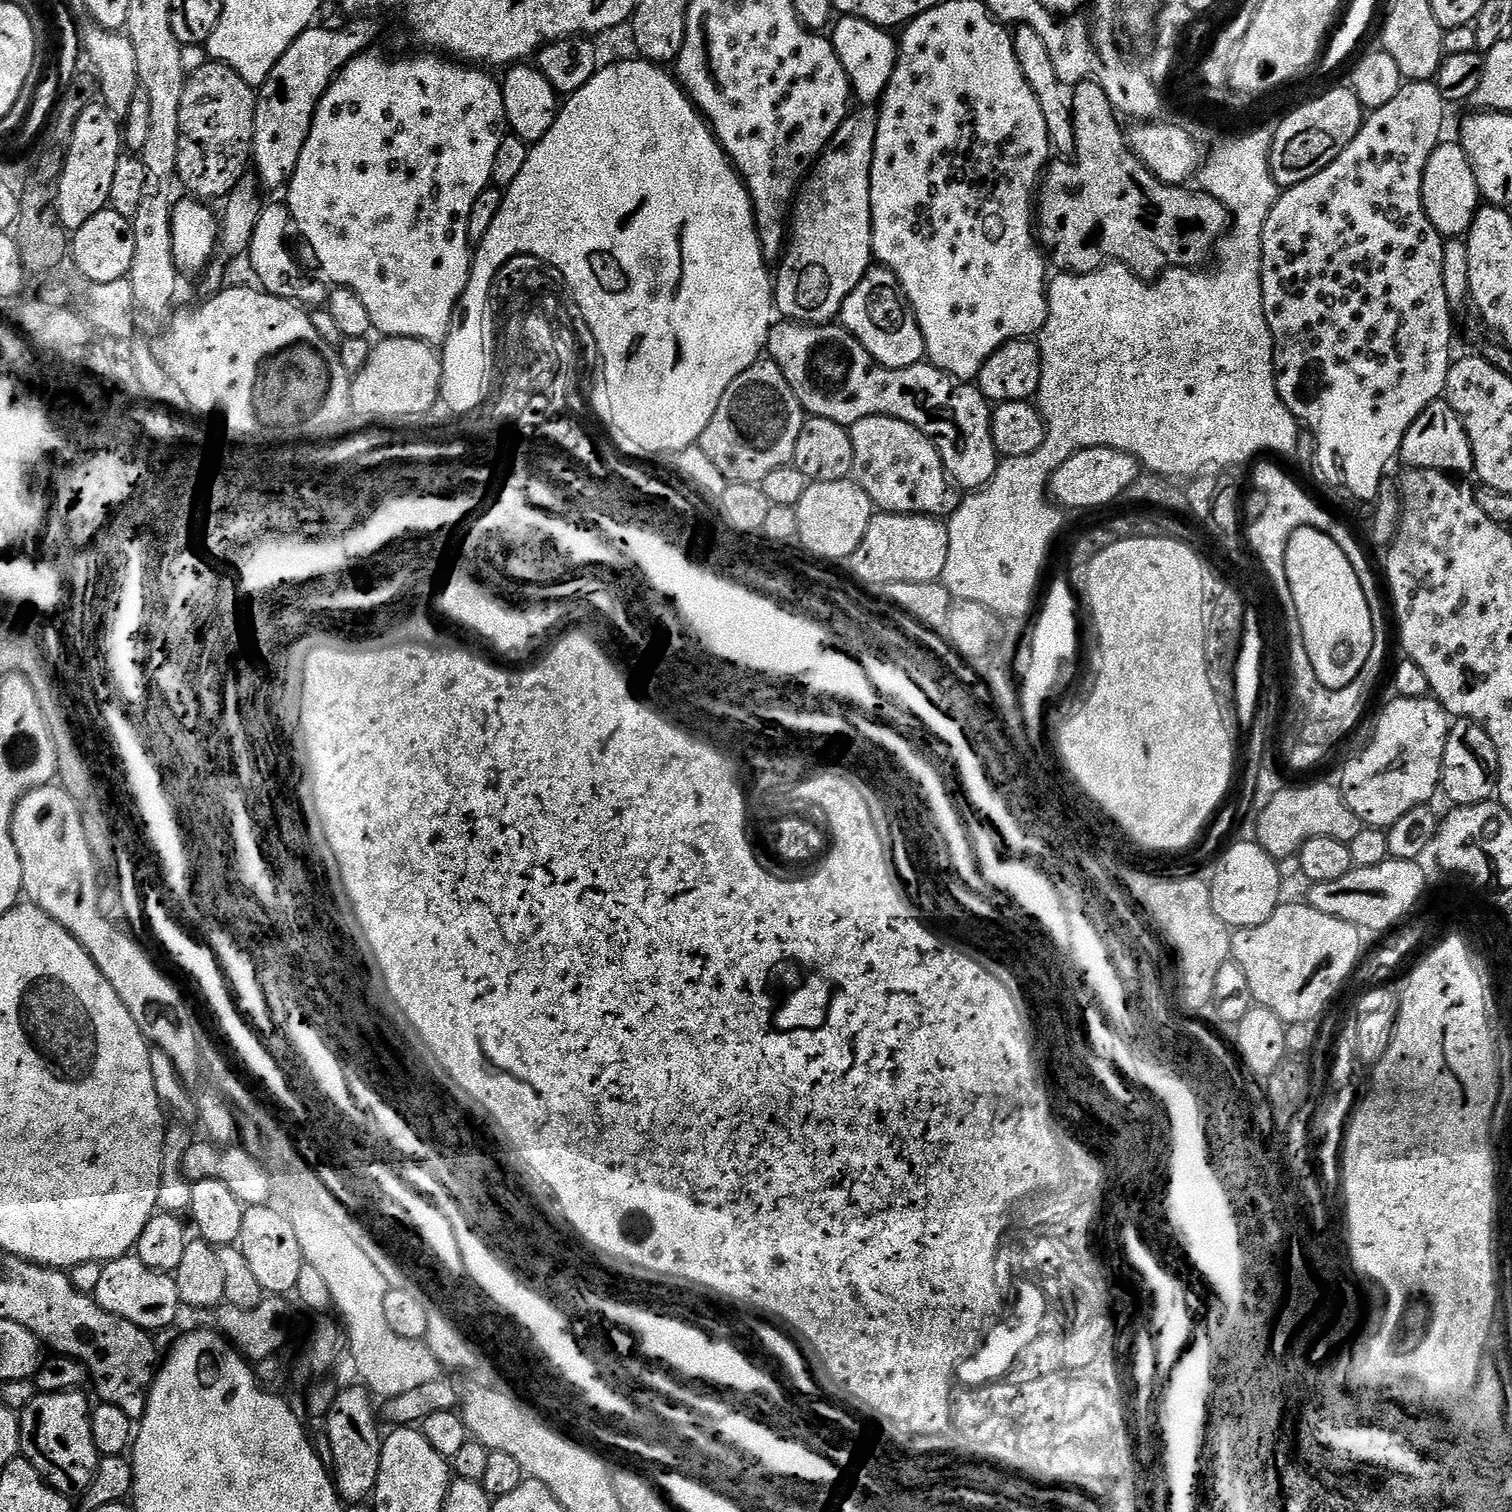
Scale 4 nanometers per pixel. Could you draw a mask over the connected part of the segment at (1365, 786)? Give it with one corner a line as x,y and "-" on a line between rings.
1431,695
1393,698
1376,720
1376,733
1361,756
1344,768
1338,787
1361,825
1388,830
1403,815
1429,803
1440,788
1442,754
1450,717

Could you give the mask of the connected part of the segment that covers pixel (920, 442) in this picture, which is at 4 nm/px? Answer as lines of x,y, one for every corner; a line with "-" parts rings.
889,416
862,418
851,425
854,466
851,479
870,498
877,513
889,516
948,518
956,511
958,492
936,443
922,430

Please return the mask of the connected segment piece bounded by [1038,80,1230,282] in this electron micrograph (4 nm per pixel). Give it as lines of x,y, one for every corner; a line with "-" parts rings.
1084,80
1075,85
1070,99
1076,131
1075,157
1071,162
1060,162
1064,164
1053,163
1038,192
1038,240
1050,253
1051,263
1053,260
1061,273
1079,274
1096,272
1105,264
1115,262
1125,264
1135,276
1149,282
1170,268
1199,269
1203,265
1200,263
1213,255
1230,227
1226,205
1203,190
1191,192
1188,186
1161,184
1132,151
1125,129
1120,129
1116,121
1117,109
1112,107
1102,85

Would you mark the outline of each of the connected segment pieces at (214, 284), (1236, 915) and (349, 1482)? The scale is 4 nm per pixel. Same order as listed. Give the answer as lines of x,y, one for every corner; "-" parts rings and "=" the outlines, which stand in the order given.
245,174
238,182
238,186
234,186
234,190
230,190
230,194
226,197
226,203
223,205
225,206
224,216
222,212
220,224
220,239
216,242
216,254
203,273
204,281
200,284
205,297
211,298
216,293
223,292
225,288
243,285
247,281
244,279
247,276
249,278
248,255
251,250
251,239
254,238
255,227
258,226
258,220
262,217
266,205
263,194
265,195
262,191
260,177
255,174
=
1237,842
1210,876
1214,914
1218,914
1218,918
1222,918
1222,922
1232,930
1258,926
1280,907
1281,865
1259,844
1244,843
=
363,1385
341,1389
325,1421
332,1454
333,1483
341,1501
348,1504
363,1503
373,1495
381,1468
382,1432
378,1430
370,1399
371,1393

